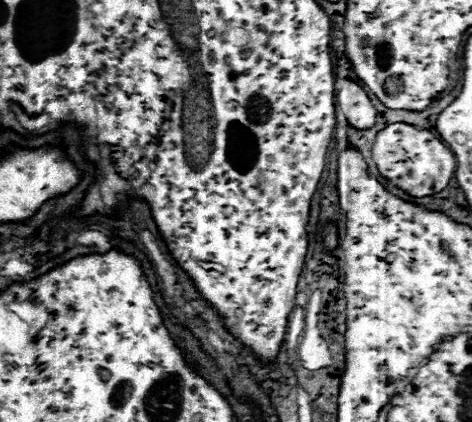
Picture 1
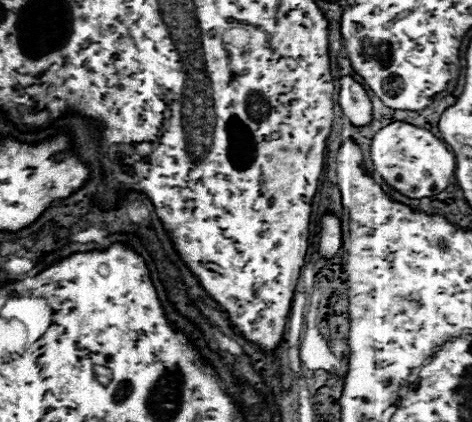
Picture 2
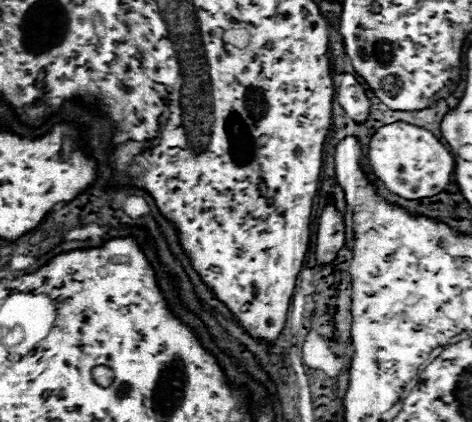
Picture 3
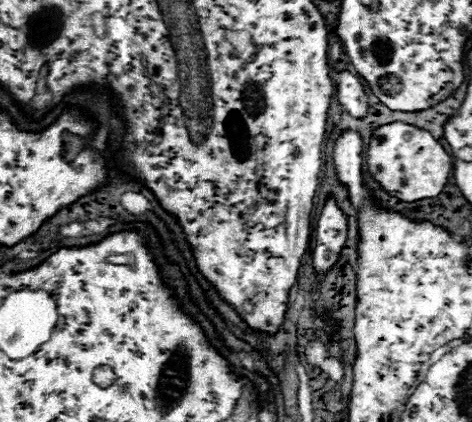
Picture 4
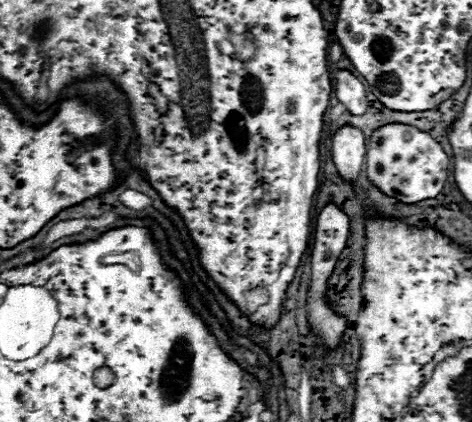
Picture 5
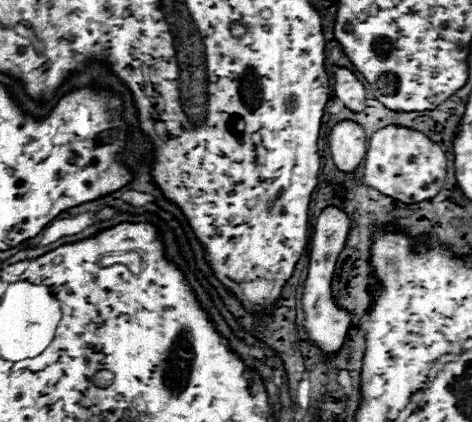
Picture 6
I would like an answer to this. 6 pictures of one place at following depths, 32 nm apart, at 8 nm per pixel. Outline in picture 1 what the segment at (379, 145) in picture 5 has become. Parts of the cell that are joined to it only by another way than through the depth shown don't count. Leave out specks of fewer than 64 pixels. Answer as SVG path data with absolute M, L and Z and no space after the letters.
M394 122L376 134L372 144L372 160L388 182L416 198L432 196L444 190L456 170L456 158L442 140L438 140L430 130L404 122Z

